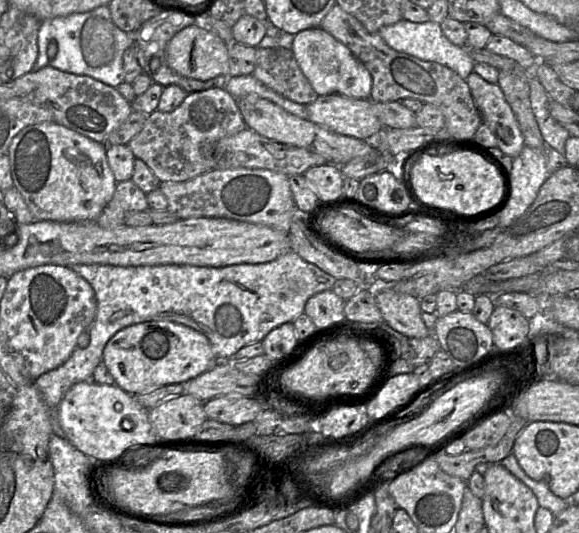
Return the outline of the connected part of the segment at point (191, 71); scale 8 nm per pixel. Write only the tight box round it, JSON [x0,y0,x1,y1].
[165,22,230,82]

